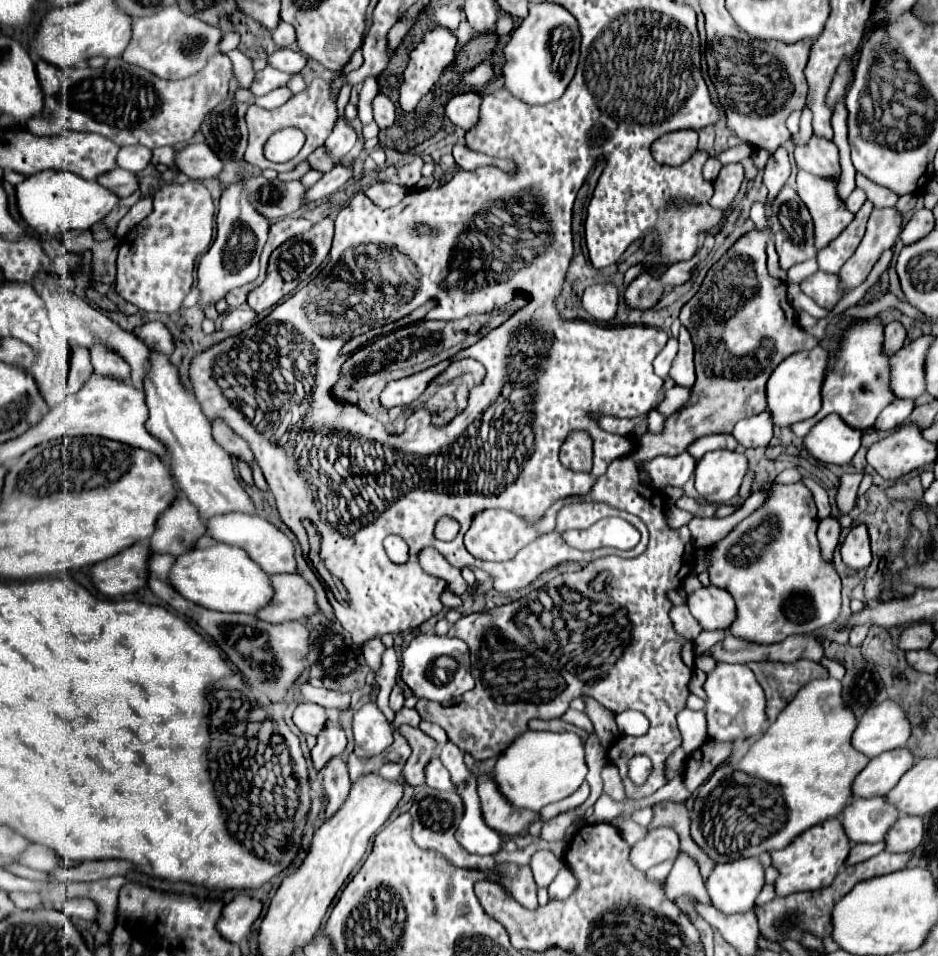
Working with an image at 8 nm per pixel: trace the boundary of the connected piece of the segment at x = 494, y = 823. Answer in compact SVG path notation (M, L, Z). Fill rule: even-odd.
M481 774L477 778L477 788L479 788L479 796L481 796L481 806L483 806L483 818L499 834L515 836L529 826L529 822L535 818L535 814L525 808L517 810L511 802L507 802L507 798L501 794L501 790L497 790L497 786L499 784L489 774Z

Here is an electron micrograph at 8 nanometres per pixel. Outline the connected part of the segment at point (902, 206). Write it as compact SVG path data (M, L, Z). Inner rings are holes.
M907 194L907 196L901 196L901 198L899 198L899 202L895 204L895 208L897 208L899 212L903 212L905 218L909 218L909 216L913 214L915 204L917 204L917 196L915 196L915 194Z

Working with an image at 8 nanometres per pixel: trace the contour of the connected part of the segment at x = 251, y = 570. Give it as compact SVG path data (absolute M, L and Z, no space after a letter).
M217 544L203 550L195 548L179 556L171 570L171 582L177 586L177 592L191 602L219 612L257 614L273 600L275 594L271 576L257 566L257 562L253 562L245 550L229 544Z

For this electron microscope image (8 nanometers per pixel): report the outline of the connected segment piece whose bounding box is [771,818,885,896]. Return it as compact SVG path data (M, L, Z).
M839 818L825 820L823 824L811 826L809 830L799 834L787 848L771 852L773 866L777 866L777 870L781 872L779 880L777 880L777 886L775 886L777 888L777 896L785 896L785 894L793 894L793 892L803 892L803 890L825 888L825 886L829 886L833 882L833 878L837 876L837 872L841 870L845 860L847 860L847 864L857 864L857 862L863 862L867 858L873 858L873 856L881 854L883 850L885 850L885 842L855 844L851 848L851 842L845 836L845 830L843 830Z

